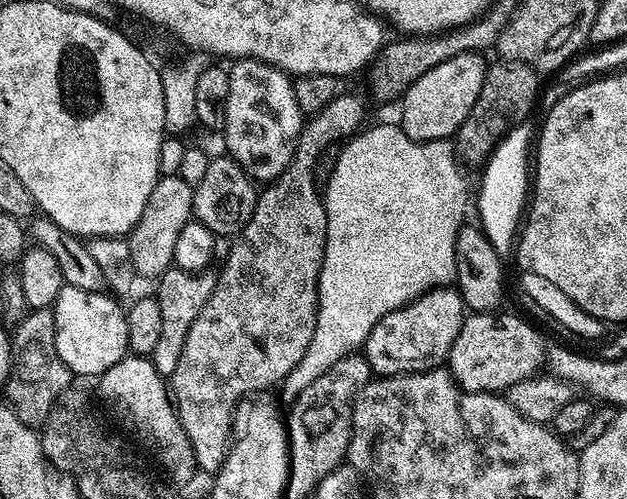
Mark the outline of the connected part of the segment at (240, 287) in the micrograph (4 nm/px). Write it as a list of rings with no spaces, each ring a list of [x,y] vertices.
[[[343,90],[340,91],[337,98],[333,98],[333,102],[329,102],[329,106],[325,106],[325,110],[321,110],[316,116],[310,117],[304,123],[303,129],[299,132],[299,139],[295,141],[295,153],[289,162],[289,166],[285,166],[285,170],[281,170],[281,174],[277,179],[270,181],[260,191],[259,201],[253,210],[253,218],[249,218],[245,230],[234,237],[232,244],[235,245],[228,250],[227,261],[224,262],[223,269],[218,269],[213,294],[209,294],[209,302],[205,302],[201,314],[197,314],[196,321],[189,328],[189,338],[185,340],[185,350],[181,352],[181,362],[177,364],[177,370],[174,375],[169,378],[169,388],[173,393],[175,410],[179,413],[179,421],[191,443],[196,465],[202,471],[204,468],[208,474],[218,472],[219,467],[225,462],[227,449],[233,439],[235,415],[241,401],[252,394],[262,393],[259,392],[262,388],[271,388],[274,384],[275,387],[282,385],[283,380],[293,370],[293,366],[297,366],[297,362],[301,362],[301,358],[305,358],[305,350],[309,350],[309,342],[313,342],[313,330],[317,326],[317,310],[319,309],[319,275],[321,274],[325,242],[327,241],[327,206],[324,197],[321,195],[320,185],[315,178],[315,163],[318,155],[321,154],[321,150],[325,150],[325,146],[329,146],[330,143],[346,142],[356,135],[364,127],[363,119],[366,116],[366,102],[357,93]]]

